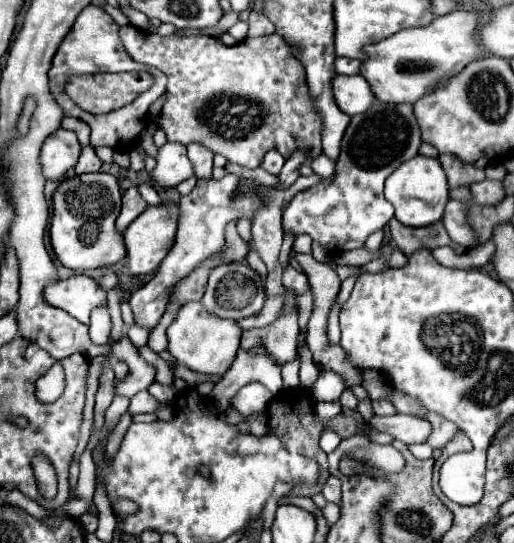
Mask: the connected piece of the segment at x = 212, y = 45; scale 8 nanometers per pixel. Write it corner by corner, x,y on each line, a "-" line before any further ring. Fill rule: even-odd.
133,25
121,27
119,31
127,53
147,65
155,65
167,77
167,101
161,111
161,129
167,133
167,141
187,145
197,141
209,149
217,149
227,161
243,167
256,169
269,149
277,149
285,159
297,147
309,147
309,159
321,153
321,121
313,111
313,103
307,91
305,69
295,57
289,57
289,45
277,33
267,37
247,39
235,45
225,45
215,37
161,37
147,33

